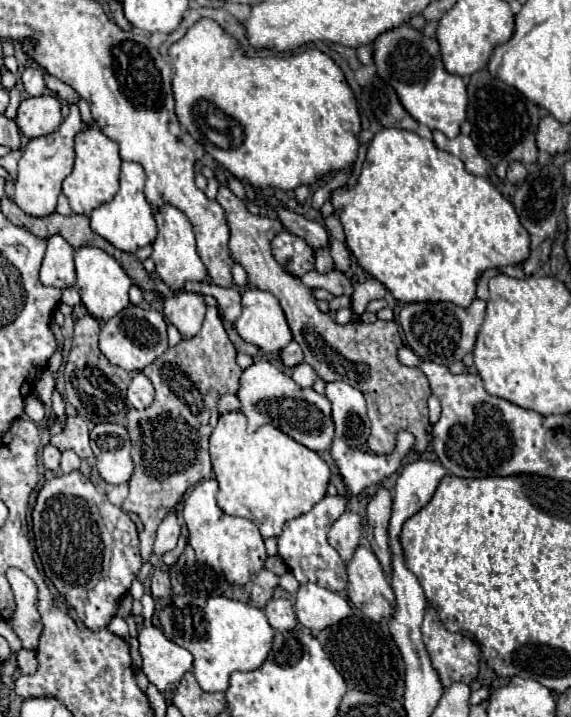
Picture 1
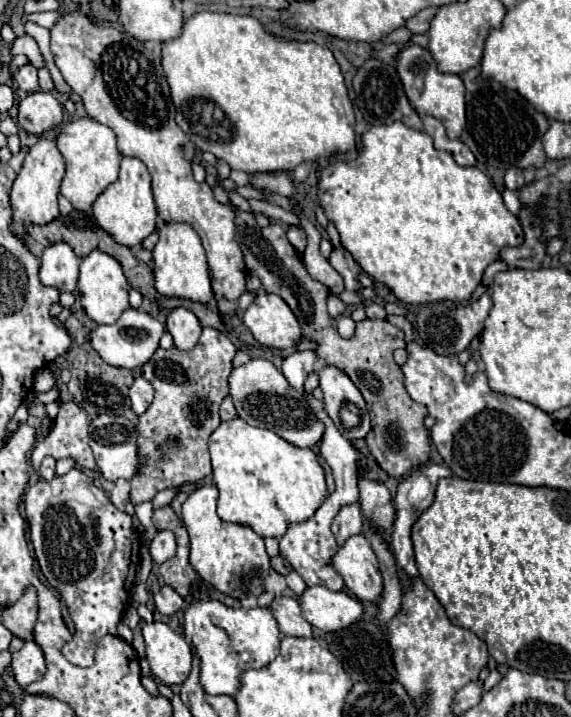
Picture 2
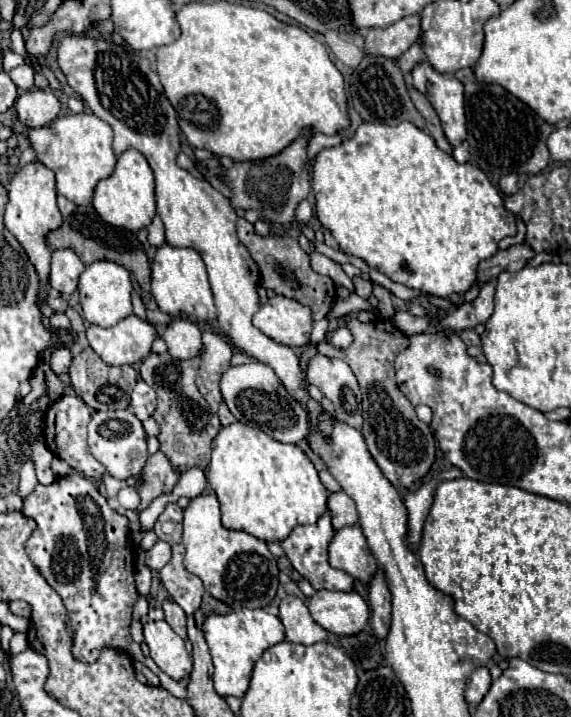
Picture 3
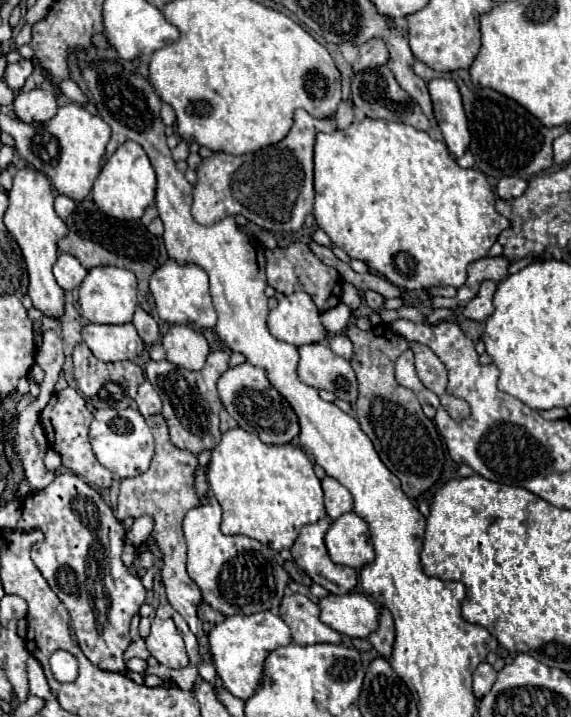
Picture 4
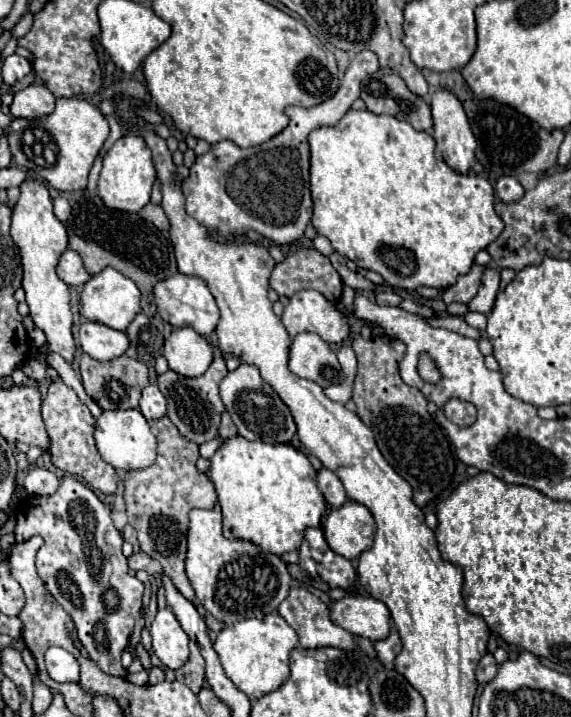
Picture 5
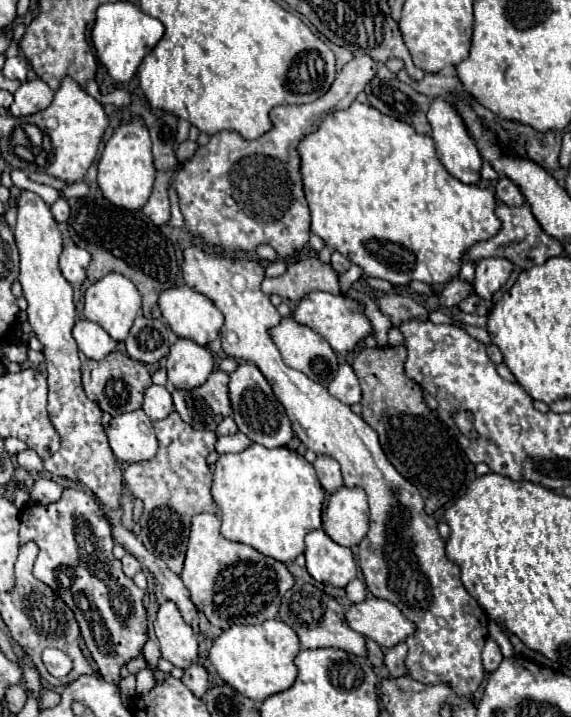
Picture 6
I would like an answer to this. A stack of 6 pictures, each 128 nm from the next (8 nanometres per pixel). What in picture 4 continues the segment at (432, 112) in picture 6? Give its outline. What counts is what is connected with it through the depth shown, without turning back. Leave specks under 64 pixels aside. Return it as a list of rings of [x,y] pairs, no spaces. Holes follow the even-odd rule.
[[[434,78],[428,82],[428,92],[432,96],[434,116],[438,120],[448,150],[454,156],[462,156],[468,148],[470,132],[458,84],[454,80]]]

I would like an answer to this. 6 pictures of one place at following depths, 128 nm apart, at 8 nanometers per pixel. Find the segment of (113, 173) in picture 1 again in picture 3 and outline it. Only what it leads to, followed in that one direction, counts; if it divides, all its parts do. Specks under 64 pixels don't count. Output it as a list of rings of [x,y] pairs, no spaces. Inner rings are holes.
[[[68,114],[58,116],[52,124],[30,130],[28,136],[36,158],[56,172],[56,190],[78,206],[92,202],[96,184],[112,176],[116,166],[116,154],[112,150],[112,128],[92,114]]]

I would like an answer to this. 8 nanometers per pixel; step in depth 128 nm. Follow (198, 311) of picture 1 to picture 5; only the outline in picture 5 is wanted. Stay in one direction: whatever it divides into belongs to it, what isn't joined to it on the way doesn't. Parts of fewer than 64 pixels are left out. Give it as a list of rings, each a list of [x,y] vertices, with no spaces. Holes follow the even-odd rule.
[[[178,328],[164,342],[162,356],[180,376],[202,376],[212,362],[212,346],[194,328]]]

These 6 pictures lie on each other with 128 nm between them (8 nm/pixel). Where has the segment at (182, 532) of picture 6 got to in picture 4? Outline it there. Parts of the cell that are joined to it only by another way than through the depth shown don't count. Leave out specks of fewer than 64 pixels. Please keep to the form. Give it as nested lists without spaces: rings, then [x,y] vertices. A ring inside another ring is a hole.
[[[160,414],[150,416],[146,422],[148,422],[148,426],[154,434],[154,440],[156,440],[156,454],[152,458],[150,468],[144,474],[140,474],[136,478],[124,478],[122,480],[116,518],[118,520],[126,518],[126,516],[138,518],[138,516],[144,516],[144,514],[154,516],[156,524],[154,524],[154,530],[152,530],[152,538],[158,542],[158,546],[162,550],[164,566],[162,566],[160,572],[162,572],[162,584],[164,584],[166,594],[168,594],[168,602],[172,604],[172,608],[176,612],[180,612],[180,616],[188,622],[190,630],[196,634],[198,652],[200,652],[202,660],[210,662],[208,636],[202,630],[202,622],[196,616],[196,608],[198,608],[202,596],[200,596],[200,588],[196,586],[196,582],[186,572],[186,542],[184,542],[184,536],[182,536],[184,514],[190,508],[204,502],[194,494],[194,476],[192,474],[198,466],[198,458],[192,456],[192,452],[180,452],[178,448],[172,448],[170,440],[168,440],[166,422]]]

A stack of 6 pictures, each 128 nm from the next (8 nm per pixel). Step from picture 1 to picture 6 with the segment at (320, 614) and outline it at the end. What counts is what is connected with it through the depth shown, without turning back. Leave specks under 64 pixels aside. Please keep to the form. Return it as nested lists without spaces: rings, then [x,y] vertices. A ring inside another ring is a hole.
[[[366,598],[364,602],[352,604],[346,610],[346,624],[378,642],[382,648],[390,648],[406,640],[416,630],[392,602],[380,598]]]

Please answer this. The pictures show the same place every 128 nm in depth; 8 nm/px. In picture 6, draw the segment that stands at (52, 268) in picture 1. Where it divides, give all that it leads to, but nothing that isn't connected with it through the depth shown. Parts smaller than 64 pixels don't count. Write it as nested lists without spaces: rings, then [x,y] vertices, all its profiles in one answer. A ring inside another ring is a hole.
[[[64,246],[60,256],[60,270],[70,284],[82,284],[86,280],[86,268],[90,264],[90,254],[78,246]]]

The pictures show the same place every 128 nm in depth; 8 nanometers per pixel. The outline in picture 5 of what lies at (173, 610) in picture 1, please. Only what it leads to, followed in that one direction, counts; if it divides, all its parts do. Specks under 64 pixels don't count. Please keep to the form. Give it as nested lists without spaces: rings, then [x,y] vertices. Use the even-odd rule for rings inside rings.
[[[266,614],[262,620],[250,618],[234,622],[232,626],[222,628],[214,642],[214,650],[218,652],[226,676],[250,700],[276,690],[288,678],[288,654],[296,646],[298,636],[280,614]]]

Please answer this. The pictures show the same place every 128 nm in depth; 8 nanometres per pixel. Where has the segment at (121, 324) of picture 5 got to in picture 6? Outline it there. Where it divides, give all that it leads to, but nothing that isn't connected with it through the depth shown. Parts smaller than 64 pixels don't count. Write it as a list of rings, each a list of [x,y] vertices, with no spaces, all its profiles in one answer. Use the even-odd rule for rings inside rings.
[[[110,272],[104,278],[100,278],[98,282],[90,284],[84,294],[84,318],[100,324],[118,342],[126,340],[132,328],[132,322],[140,312],[140,306],[142,306],[142,300],[140,300],[138,288],[126,276],[118,272]]]

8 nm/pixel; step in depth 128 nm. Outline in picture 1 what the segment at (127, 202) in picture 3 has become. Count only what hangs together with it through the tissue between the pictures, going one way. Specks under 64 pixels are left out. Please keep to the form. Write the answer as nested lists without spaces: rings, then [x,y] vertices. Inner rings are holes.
[[[122,162],[122,174],[120,174],[120,190],[116,192],[114,200],[108,204],[102,204],[90,214],[90,226],[92,230],[108,240],[112,246],[124,252],[136,252],[142,246],[148,246],[156,240],[156,222],[152,216],[152,206],[144,198],[144,168],[136,162]]]

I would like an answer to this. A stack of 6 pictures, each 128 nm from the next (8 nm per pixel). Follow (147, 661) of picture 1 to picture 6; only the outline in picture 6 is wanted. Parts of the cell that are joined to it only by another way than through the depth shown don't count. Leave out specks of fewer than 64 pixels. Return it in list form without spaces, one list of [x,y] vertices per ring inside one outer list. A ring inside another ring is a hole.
[[[164,602],[160,606],[154,630],[164,660],[172,662],[176,668],[188,668],[198,660],[198,636],[188,624],[184,624],[176,604]]]

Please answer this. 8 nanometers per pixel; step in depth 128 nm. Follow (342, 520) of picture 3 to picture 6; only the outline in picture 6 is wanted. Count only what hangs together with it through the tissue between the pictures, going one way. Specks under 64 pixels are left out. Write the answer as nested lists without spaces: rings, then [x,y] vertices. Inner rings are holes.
[[[318,456],[316,462],[314,462],[314,470],[318,474],[322,488],[328,494],[334,494],[336,490],[340,490],[344,486],[342,484],[342,472],[340,472],[340,466],[338,466],[336,460],[332,460],[328,456]]]

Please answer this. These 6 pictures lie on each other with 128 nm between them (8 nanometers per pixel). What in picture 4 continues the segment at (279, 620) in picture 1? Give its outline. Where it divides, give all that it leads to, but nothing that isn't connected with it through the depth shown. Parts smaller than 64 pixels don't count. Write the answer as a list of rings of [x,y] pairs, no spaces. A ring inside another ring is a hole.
[[[288,594],[280,606],[280,618],[290,626],[294,644],[340,644],[340,634],[322,624],[318,614],[318,604],[314,604],[302,594]]]

